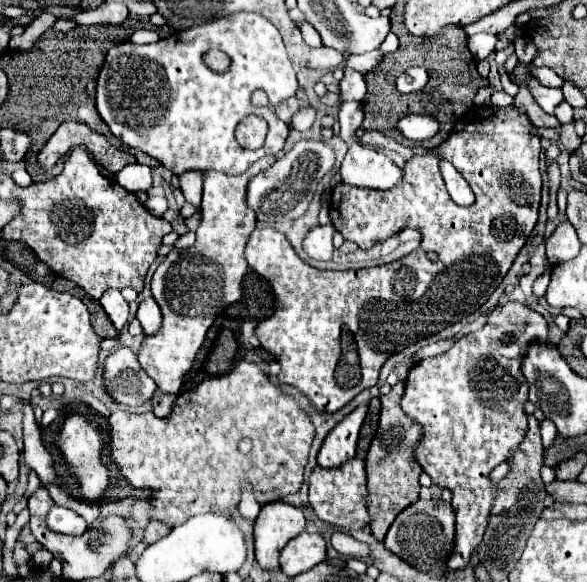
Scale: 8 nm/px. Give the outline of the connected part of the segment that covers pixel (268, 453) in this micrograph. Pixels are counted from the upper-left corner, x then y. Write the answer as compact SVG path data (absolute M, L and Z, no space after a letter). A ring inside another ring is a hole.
M240 361L230 373L210 377L194 391L180 395L172 415L166 419L156 417L152 411L128 413L124 409L116 409L110 415L110 427L112 457L122 475L134 487L150 487L154 491L150 497L154 503L152 519L160 519L172 527L188 521L192 515L208 511L232 517L240 501L242 475L252 483L258 503L270 503L282 495L296 493L302 487L304 467L308 463L308 451L314 439L314 425L296 405L296 401L272 385L258 365L246 361ZM242 437L252 439L252 451L246 455L242 455L236 447Z

